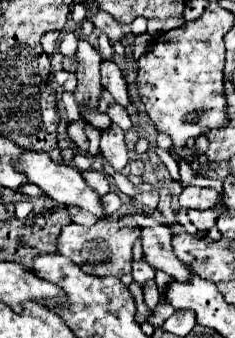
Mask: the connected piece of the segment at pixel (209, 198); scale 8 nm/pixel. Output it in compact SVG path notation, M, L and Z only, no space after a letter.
M184 187L180 197L178 197L178 203L180 207L184 209L208 209L216 203L218 199L218 193L214 189L204 189L204 187Z

